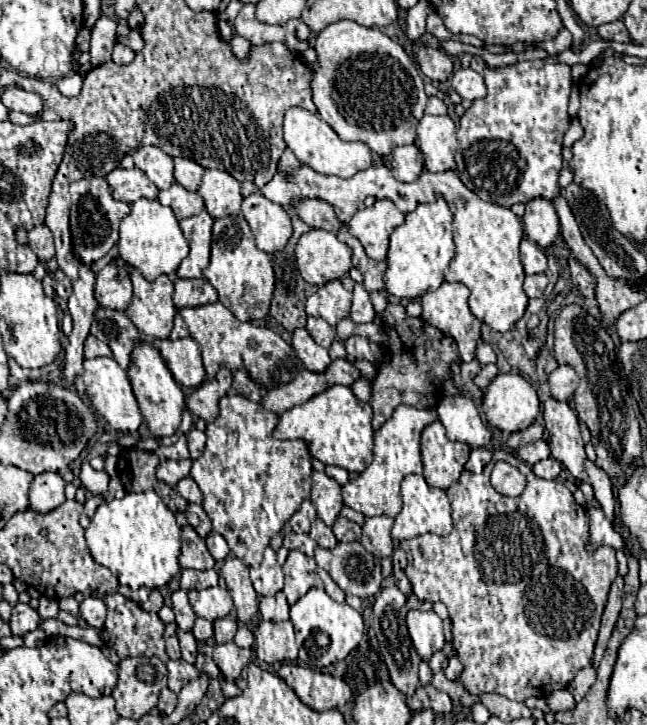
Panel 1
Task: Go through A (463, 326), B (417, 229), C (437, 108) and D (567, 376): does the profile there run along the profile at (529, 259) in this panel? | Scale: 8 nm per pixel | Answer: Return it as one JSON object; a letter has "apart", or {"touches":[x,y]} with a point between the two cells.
{"A":"apart","B":"apart","C":"apart","D":"apart"}

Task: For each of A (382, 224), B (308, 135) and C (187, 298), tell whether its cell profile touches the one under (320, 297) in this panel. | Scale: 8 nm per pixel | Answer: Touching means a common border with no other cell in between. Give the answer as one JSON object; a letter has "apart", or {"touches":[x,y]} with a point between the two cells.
{"A":"apart","B":"apart","C":"apart"}

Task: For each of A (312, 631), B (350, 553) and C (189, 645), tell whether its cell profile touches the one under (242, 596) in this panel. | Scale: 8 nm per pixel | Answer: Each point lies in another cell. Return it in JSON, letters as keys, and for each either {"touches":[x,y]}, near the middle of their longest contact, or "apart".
{"A":"apart","B":"apart","C":"apart"}

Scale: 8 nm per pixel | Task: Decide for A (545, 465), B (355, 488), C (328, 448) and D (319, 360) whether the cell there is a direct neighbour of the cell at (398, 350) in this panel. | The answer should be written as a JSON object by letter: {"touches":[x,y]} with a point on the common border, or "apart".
{"A":"apart","B":{"touches":[405,404]},"C":{"touches":[371,416]},"D":"apart"}

